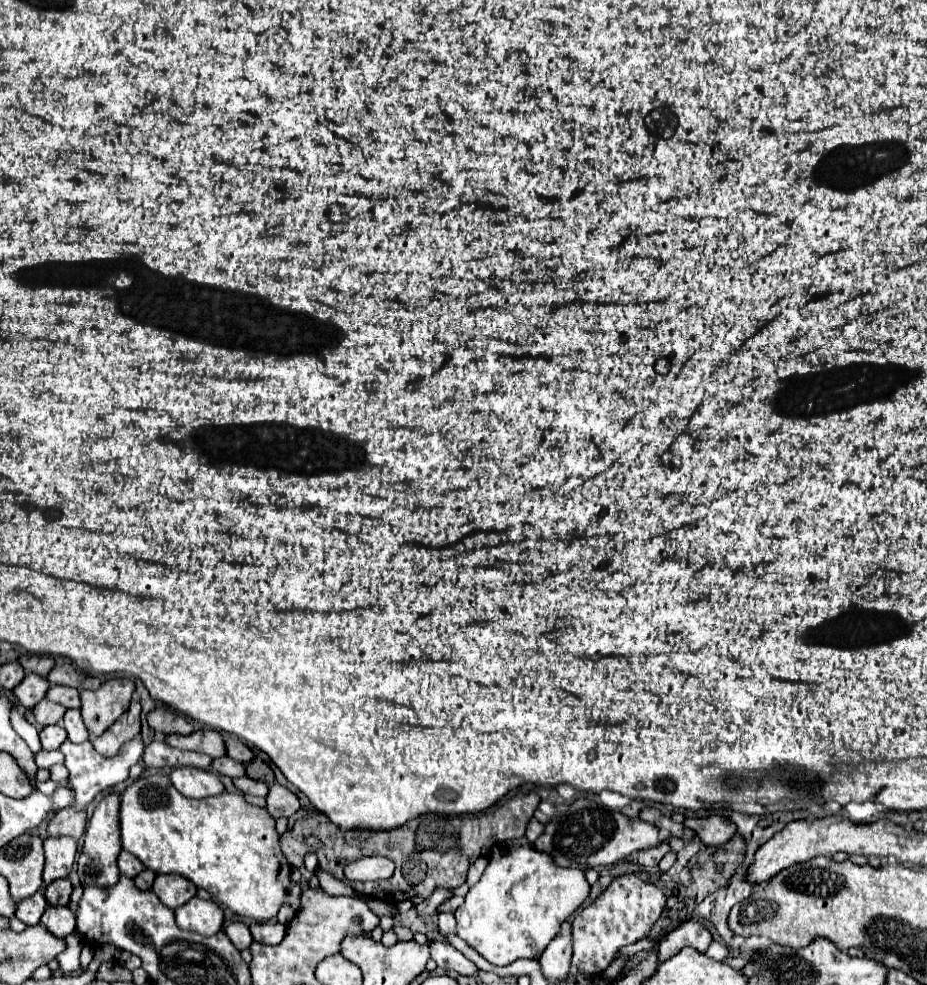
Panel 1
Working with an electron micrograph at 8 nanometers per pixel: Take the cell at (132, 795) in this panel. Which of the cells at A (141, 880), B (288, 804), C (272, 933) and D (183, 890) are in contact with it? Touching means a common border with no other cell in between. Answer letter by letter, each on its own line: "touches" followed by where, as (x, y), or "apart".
A: touches (151, 870)
B: touches (269, 813)
C: touches (259, 921)
D: touches (181, 876)

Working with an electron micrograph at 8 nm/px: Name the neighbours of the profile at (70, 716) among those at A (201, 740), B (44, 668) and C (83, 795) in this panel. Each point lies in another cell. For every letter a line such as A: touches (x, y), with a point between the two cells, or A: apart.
A: apart
B: apart
C: touches (76, 742)

